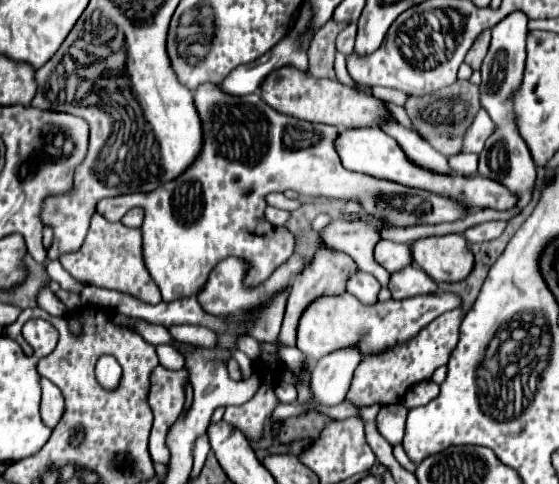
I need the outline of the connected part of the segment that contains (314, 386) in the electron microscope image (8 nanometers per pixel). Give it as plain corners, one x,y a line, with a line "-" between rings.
340,349
316,363
316,367
310,373
310,391
312,401
306,401
302,405
278,405
276,415
284,417
300,417
306,413
316,411
316,405
332,407
346,399
348,387
352,383
352,375
356,367
360,365
362,357
358,349

